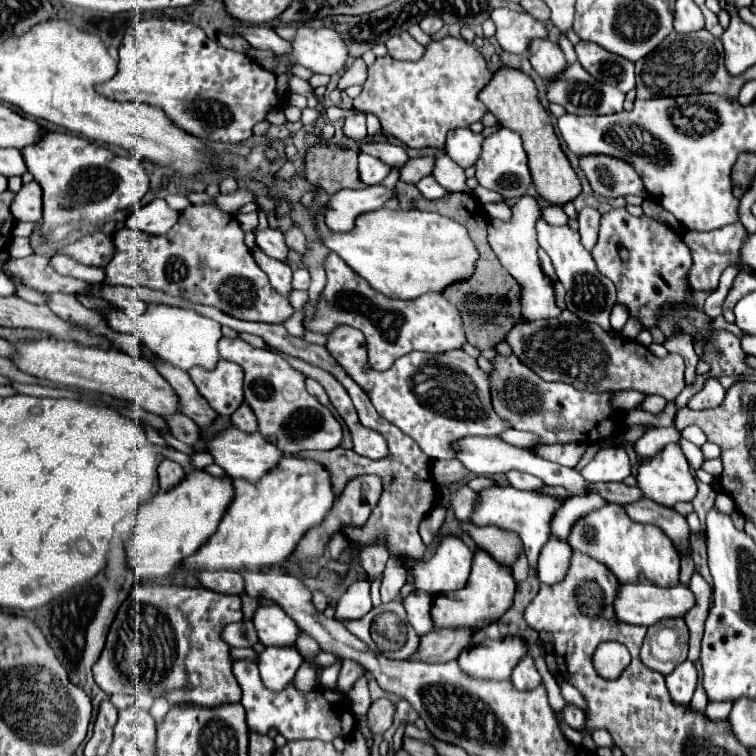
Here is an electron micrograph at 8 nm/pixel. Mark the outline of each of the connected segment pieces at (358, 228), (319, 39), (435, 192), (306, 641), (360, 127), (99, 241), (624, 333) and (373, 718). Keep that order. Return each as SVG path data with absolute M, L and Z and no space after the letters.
M323 207L317 209L317 213L313 215L313 221L315 221L315 231L323 239L323 245L327 249L337 253L357 275L367 279L375 291L393 299L415 299L429 291L443 291L453 281L469 279L473 265L479 259L479 253L473 241L469 239L467 229L461 223L449 217L443 217L439 213L427 213L419 209L391 211L383 207L377 211L369 211L365 215L359 215L355 219L355 227L347 233L335 233L327 229L327 225L323 223Z
M299 27L297 37L291 41L291 45L293 45L291 57L299 65L315 73L335 75L343 71L345 61L349 57L343 37L329 27L321 27L321 29Z
M433 175L429 177L423 177L419 183L417 183L417 189L423 193L423 197L427 199L437 199L437 197L443 197L447 193L445 187L441 187Z
M301 633L299 639L297 639L297 651L305 657L305 659L313 659L321 649L319 649L319 643L315 639L311 639L309 635Z
M357 113L345 119L343 125L343 135L353 139L353 141L363 141L367 137L367 127L365 127L365 115Z
M101 231L89 233L85 237L77 239L75 243L61 247L57 253L75 259L81 265L105 267L105 263L111 261L113 255L115 255L113 235L107 235L107 233L101 233Z
M630 317L621 331L621 336L625 339L635 339L643 329L642 324L636 318Z
M379 699L373 701L369 711L367 711L367 725L371 735L383 735L391 723L393 723L393 701L389 699Z

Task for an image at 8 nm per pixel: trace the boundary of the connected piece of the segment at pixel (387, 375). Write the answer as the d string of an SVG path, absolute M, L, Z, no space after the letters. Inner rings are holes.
M339 325L327 335L327 351L367 395L371 393L371 403L377 413L415 439L431 459L455 459L451 447L463 437L497 437L511 429L511 423L499 419L491 407L487 373L461 349L443 355L415 351L403 355L387 371L371 371L371 367L367 367L365 335L359 329Z

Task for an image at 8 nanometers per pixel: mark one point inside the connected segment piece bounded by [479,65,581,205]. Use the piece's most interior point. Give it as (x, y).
(511, 96)

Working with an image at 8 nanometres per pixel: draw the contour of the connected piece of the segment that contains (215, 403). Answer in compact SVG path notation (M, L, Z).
M221 359L211 371L193 367L189 377L219 415L231 415L243 403L243 369L237 363Z

